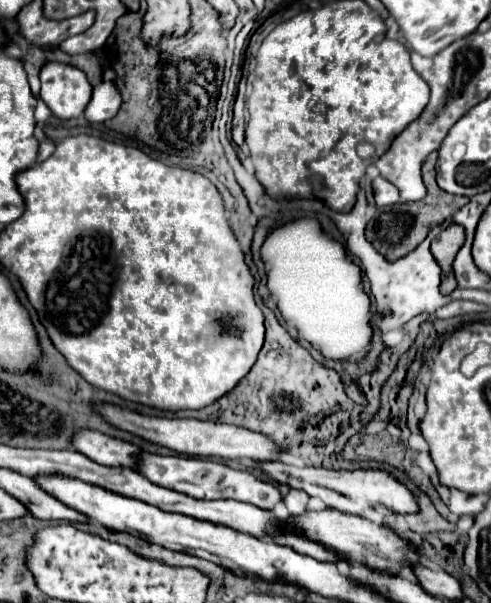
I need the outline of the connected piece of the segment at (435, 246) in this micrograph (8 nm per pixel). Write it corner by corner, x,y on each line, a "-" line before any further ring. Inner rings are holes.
450,224
446,230
440,232
436,240
432,240
432,254
442,268
442,284
440,284
442,294
450,294
456,288
452,262
458,250
462,248
464,240
466,240
466,232
460,224

